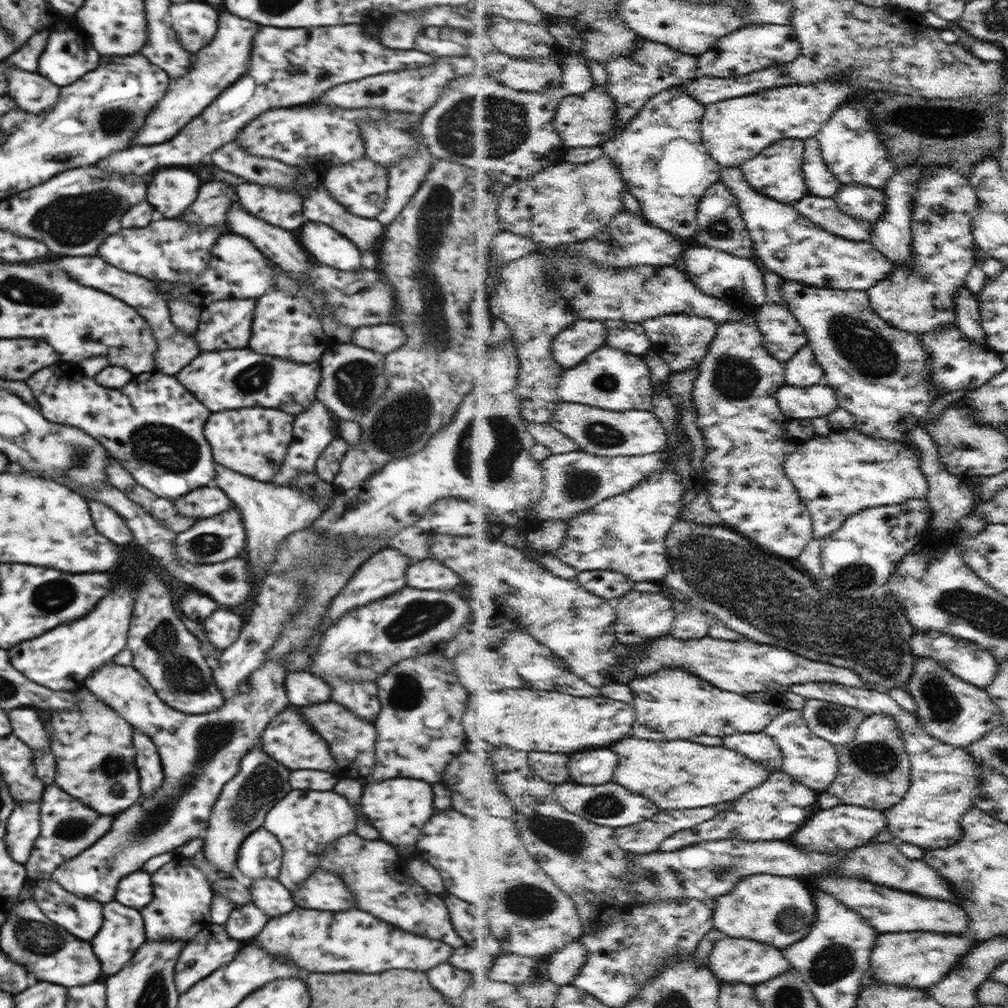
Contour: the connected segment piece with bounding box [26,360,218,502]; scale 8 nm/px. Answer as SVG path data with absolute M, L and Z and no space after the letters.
M58 361L44 370L34 372L26 384L34 392L42 416L50 422L75 426L98 440L134 478L135 481L160 498L176 501L191 490L212 485L217 473L211 446L206 440L203 428L211 410L208 410L175 376L162 373L136 375L128 386L114 390L96 384L95 379L84 378L80 367Z

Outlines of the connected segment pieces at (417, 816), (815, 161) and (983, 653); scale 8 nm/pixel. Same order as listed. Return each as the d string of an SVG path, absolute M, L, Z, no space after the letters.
M392 778L386 782L372 782L364 786L360 808L368 816L372 826L382 832L382 838L386 842L394 846L402 846L404 850L412 852L420 834L420 828L434 814L432 800L434 800L434 794L430 784L414 778Z
M818 137L806 139L805 173L812 194L824 198L832 198L843 187L844 183L830 168L823 154Z
M942 632L916 633L913 638L913 649L917 656L925 656L937 660L958 678L974 683L974 686L985 688L996 678L999 671L999 662L994 658L992 651L982 648L980 644L967 641Z

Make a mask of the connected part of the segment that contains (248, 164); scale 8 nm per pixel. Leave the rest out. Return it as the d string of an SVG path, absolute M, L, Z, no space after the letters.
M238 141L226 143L211 154L212 164L246 178L256 184L274 184L278 188L292 188L296 168L286 166L275 158L264 158L250 154Z

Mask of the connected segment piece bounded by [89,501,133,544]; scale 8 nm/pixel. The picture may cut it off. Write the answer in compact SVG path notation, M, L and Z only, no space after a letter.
M98 501L89 502L89 510L96 530L116 544L128 544L133 540L126 521L110 506Z

